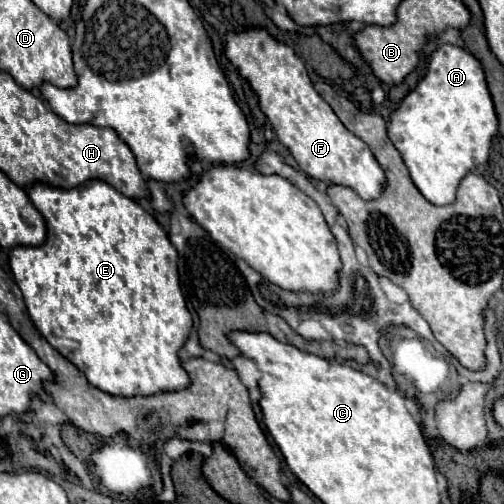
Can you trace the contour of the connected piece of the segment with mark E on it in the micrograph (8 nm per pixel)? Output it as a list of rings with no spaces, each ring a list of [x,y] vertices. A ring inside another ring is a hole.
[[[94,179],[94,181],[88,181],[80,187],[74,187],[70,191],[36,183],[36,185],[28,187],[26,193],[32,199],[34,207],[46,219],[48,239],[38,247],[22,247],[22,245],[14,247],[12,253],[10,253],[10,267],[12,267],[14,279],[16,279],[22,295],[24,295],[24,303],[28,307],[28,313],[30,313],[34,325],[38,327],[38,331],[46,337],[46,341],[60,355],[64,355],[70,363],[74,363],[86,375],[86,379],[104,393],[110,393],[110,395],[116,395],[116,397],[136,397],[136,395],[156,395],[156,393],[164,393],[164,391],[182,391],[182,389],[186,389],[190,385],[190,377],[188,377],[186,369],[180,363],[178,351],[184,347],[184,343],[186,343],[186,339],[192,331],[192,315],[190,315],[190,311],[186,307],[186,301],[184,301],[184,295],[180,291],[178,253],[172,247],[166,231],[134,199],[122,195],[112,185],[108,185],[106,181]]]

